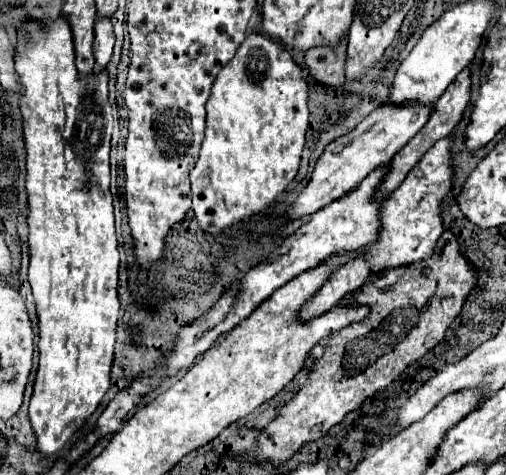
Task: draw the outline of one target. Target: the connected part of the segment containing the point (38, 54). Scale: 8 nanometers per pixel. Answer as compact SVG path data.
M64 18L54 22L50 28L40 28L36 22L28 22L24 26L24 34L18 34L18 48L16 48L16 72L20 76L20 84L24 86L24 96L20 98L20 110L24 118L24 138L26 138L26 150L28 150L28 160L26 160L26 192L28 192L28 248L30 248L30 268L28 268L28 280L32 286L32 296L36 302L36 312L38 312L38 330L40 330L40 340L38 340L38 350L40 350L40 362L38 362L38 372L36 372L36 382L34 382L34 394L30 398L30 410L28 418L32 424L32 432L36 436L36 452L50 456L54 454L54 444L66 444L70 436L78 428L84 426L86 418L94 414L98 408L100 400L104 394L110 390L110 370L114 362L114 342L116 342L116 320L118 320L118 242L114 234L114 210L112 210L112 194L110 194L110 134L113 130L113 117L110 112L110 102L108 102L108 74L92 74L92 82L80 82L78 72L74 66L74 44L72 44L72 32L70 26Z

